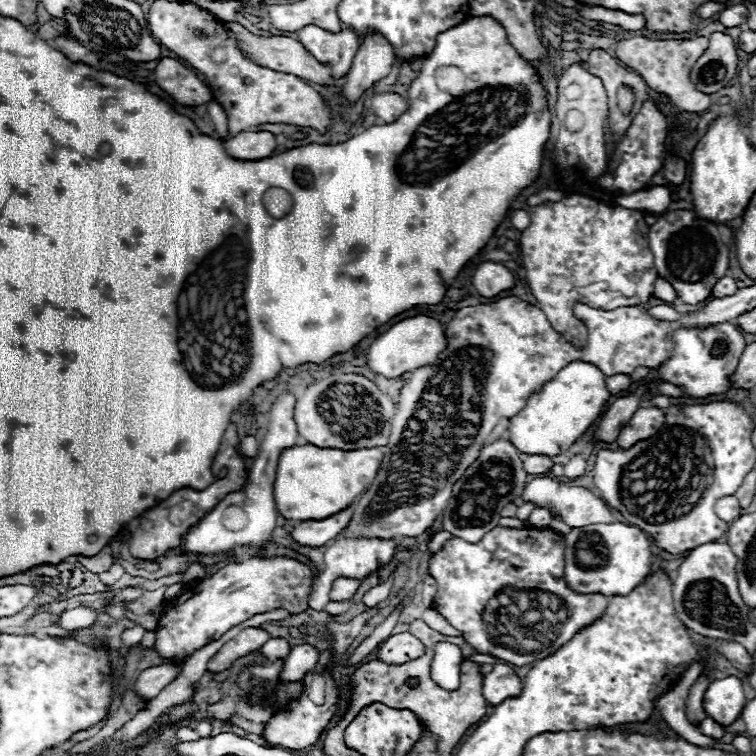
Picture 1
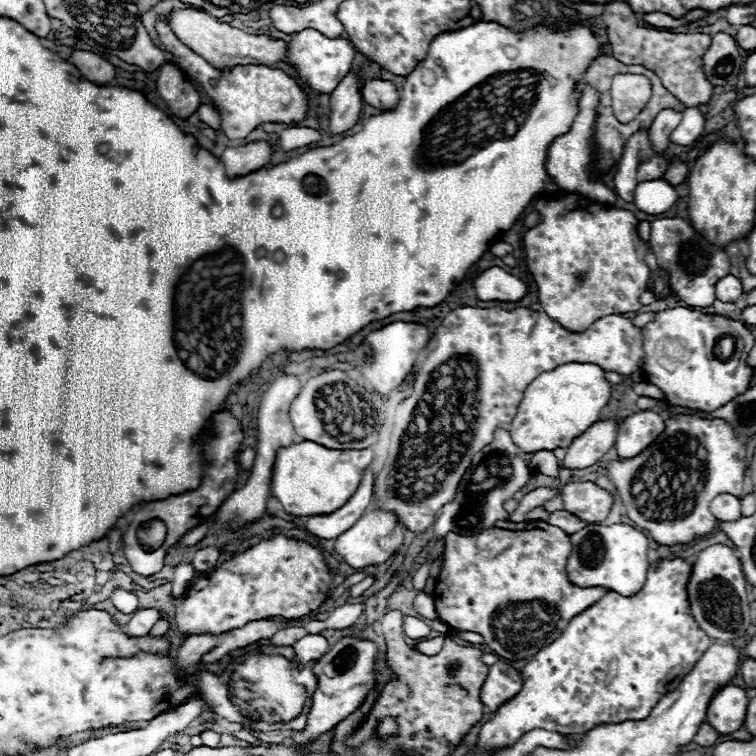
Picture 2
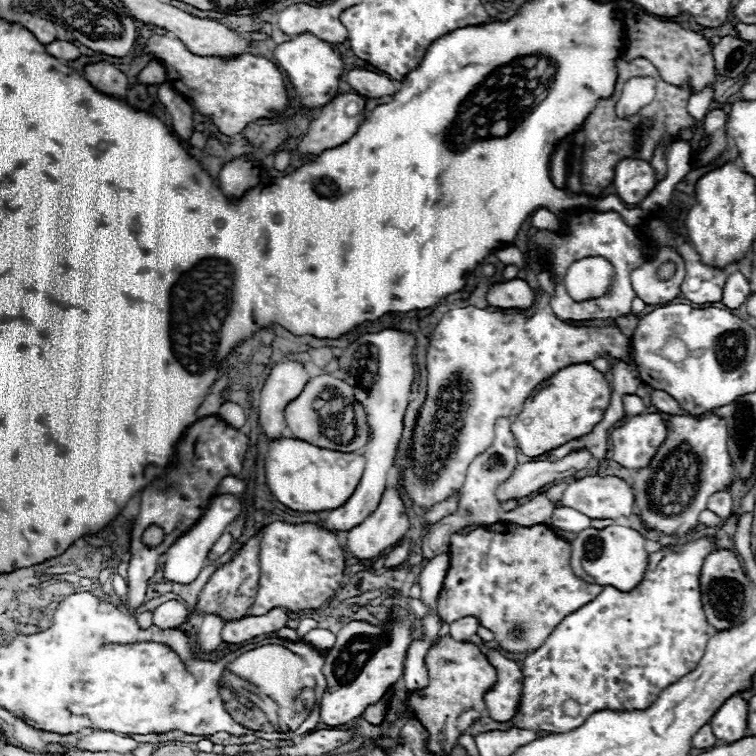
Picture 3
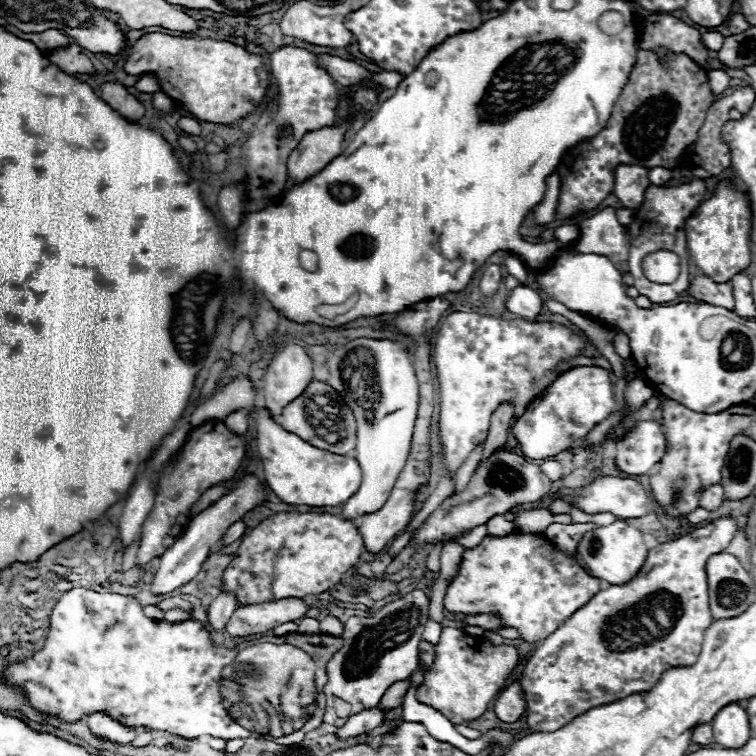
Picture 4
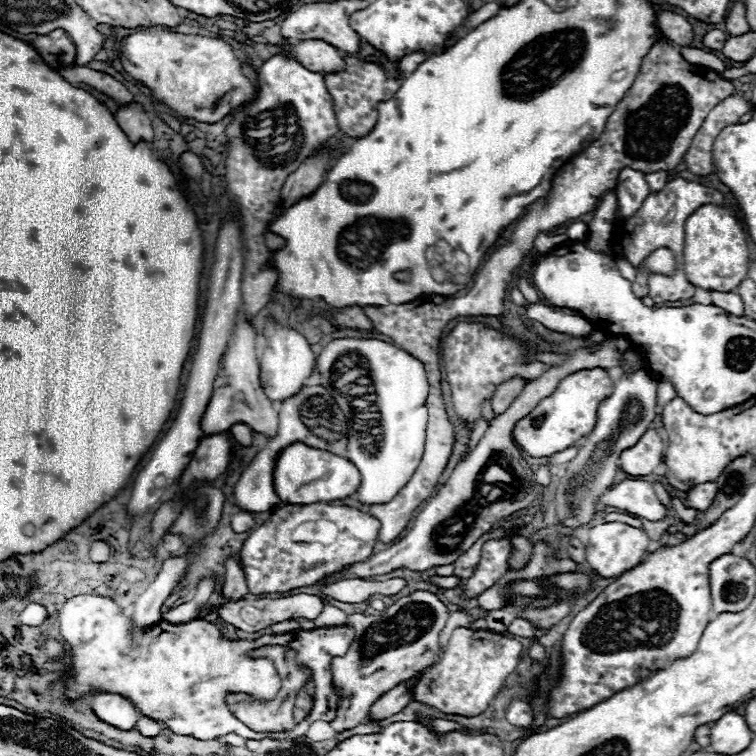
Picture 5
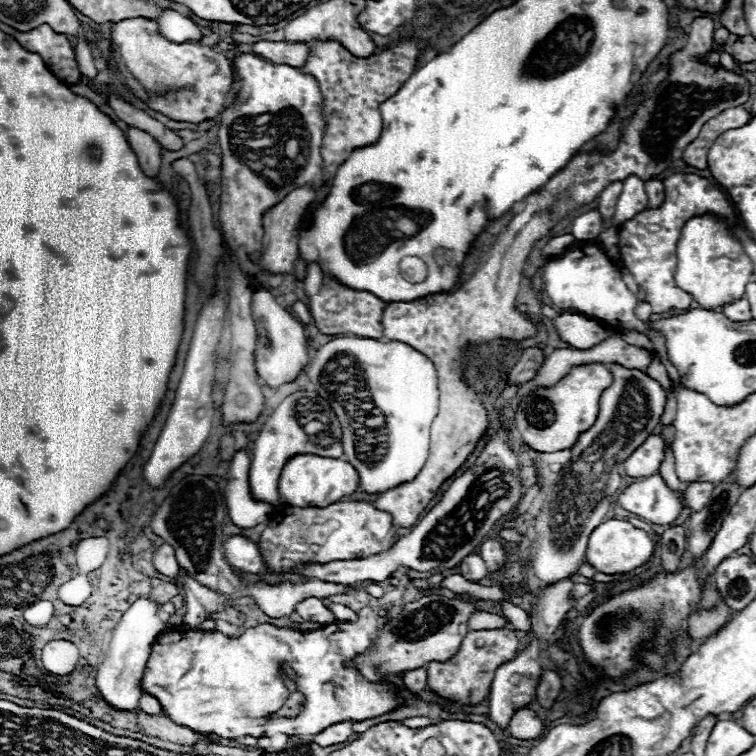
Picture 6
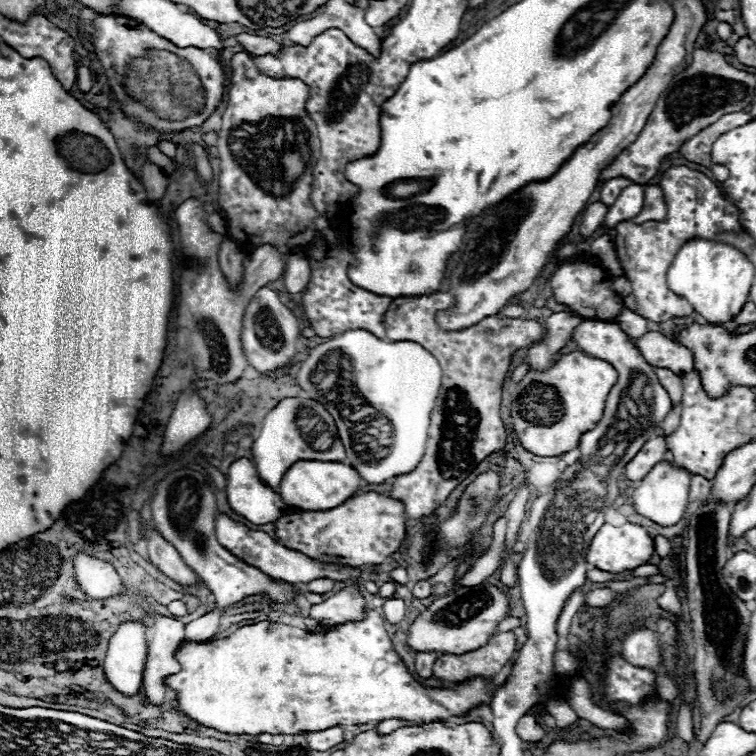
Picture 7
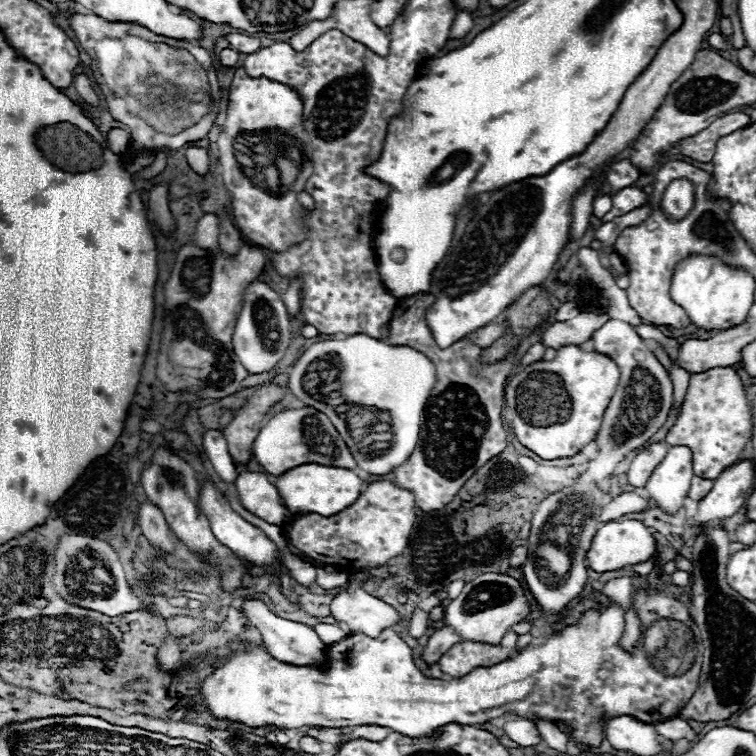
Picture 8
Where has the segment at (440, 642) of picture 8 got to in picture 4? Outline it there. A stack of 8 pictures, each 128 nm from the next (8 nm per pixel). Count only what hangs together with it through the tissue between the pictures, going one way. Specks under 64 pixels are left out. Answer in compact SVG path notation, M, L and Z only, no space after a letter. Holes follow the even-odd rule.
M374 706L374 708L362 710L360 714L350 716L348 722L342 728L338 728L336 734L340 738L350 738L350 736L356 736L356 734L364 734L364 732L370 732L370 730L378 728L384 718L386 718L386 714L378 706Z

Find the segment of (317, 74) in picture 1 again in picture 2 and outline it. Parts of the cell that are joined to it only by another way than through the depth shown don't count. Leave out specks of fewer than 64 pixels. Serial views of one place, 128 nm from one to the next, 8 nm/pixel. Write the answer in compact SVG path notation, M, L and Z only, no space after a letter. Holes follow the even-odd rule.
M190 8L176 10L176 12L168 14L168 22L182 44L186 44L196 54L202 54L202 58L206 58L218 70L230 72L230 68L238 66L238 64L266 64L266 66L270 66L274 62L286 60L286 42L272 40L268 36L246 34L238 28L232 28L226 22L216 22L216 18L212 18L200 10L190 10Z

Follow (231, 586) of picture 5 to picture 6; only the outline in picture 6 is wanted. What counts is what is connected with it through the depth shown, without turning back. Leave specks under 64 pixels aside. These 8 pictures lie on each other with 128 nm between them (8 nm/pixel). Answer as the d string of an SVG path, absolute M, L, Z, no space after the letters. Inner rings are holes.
M228 536L224 540L224 556L238 572L260 574L268 572L268 566L262 558L260 546L244 536Z

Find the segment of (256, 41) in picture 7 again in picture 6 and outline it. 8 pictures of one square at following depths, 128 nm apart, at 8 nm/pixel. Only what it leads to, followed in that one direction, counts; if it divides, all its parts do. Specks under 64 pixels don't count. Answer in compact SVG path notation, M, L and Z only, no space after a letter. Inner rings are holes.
M260 40L252 44L254 54L270 60L270 62L282 62L288 66L302 66L308 58L308 42L268 42L268 40Z

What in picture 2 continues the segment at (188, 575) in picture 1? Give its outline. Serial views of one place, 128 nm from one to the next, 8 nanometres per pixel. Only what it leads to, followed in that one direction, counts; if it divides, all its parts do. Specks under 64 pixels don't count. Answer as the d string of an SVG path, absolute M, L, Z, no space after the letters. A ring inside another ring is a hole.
M208 546L208 548L202 548L194 554L192 558L192 566L194 570L200 570L200 572L210 572L216 568L218 564L218 558L220 558L220 548L216 546Z

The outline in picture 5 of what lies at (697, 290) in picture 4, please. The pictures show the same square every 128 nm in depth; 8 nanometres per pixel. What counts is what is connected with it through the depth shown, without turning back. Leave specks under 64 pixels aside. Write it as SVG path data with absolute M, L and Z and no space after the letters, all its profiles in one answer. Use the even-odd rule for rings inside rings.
M710 292L714 306L724 308L726 312L734 314L734 316L744 316L744 302L736 292L724 294L724 292Z

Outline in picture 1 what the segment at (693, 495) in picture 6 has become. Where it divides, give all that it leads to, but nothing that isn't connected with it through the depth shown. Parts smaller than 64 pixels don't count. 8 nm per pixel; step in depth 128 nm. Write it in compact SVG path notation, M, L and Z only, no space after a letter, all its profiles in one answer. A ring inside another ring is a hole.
M724 496L714 504L714 512L724 522L732 522L742 514L742 508L740 508L740 504L738 504L738 500L734 496Z

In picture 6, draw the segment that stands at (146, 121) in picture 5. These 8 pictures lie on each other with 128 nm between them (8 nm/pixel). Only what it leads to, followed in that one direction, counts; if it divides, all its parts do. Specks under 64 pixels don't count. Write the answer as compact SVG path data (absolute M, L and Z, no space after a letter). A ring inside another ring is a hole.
M128 128L128 142L142 166L142 172L156 178L160 172L160 144L150 134L136 128Z

